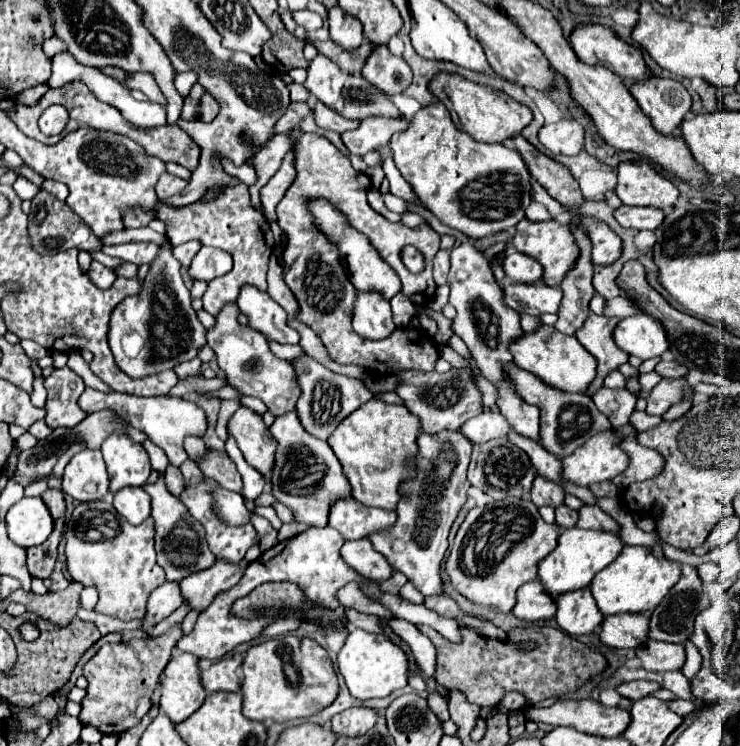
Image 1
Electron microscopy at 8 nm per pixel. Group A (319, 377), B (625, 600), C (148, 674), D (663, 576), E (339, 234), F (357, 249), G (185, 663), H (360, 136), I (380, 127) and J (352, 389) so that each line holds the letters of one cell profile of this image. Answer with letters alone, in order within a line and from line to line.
A J
B D
C
E F
G
H I

